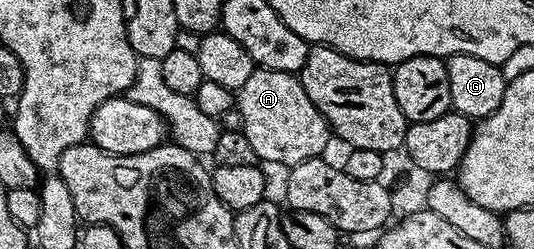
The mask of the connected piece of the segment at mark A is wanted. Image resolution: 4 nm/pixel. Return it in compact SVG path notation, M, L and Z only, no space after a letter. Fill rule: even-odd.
M254 67L251 78L247 78L247 82L236 89L235 111L241 116L240 135L247 138L251 150L255 150L258 161L261 162L266 160L269 164L292 166L304 160L316 160L331 141L329 123L325 121L323 114L319 114L315 102L307 98L307 90L303 90L300 79L291 72Z

